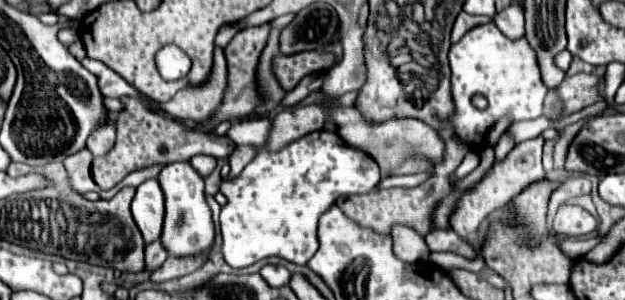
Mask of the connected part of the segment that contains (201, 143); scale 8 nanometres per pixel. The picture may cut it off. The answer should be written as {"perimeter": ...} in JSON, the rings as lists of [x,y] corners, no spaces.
{"perimeter":[[[123,97],[121,101],[125,103],[125,109],[117,119],[117,143],[105,157],[93,159],[93,179],[99,187],[111,189],[135,169],[145,169],[151,165],[169,165],[175,161],[191,159],[199,153],[213,155],[215,159],[229,159],[235,151],[235,145],[227,137],[217,137],[205,131],[189,131],[175,121],[167,121],[147,111],[147,107],[143,107],[137,99]]]}

